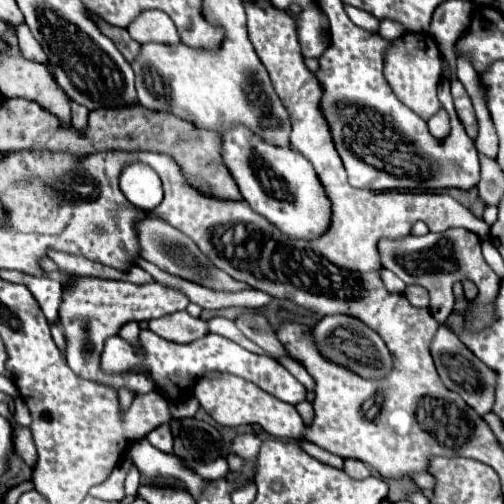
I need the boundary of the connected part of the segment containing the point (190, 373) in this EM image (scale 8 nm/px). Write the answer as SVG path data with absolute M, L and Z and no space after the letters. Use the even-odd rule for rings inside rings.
M143 329L139 333L139 345L133 345L125 341L119 335L113 335L105 341L103 353L101 353L101 369L109 375L121 375L133 369L145 369L149 377L153 379L155 387L171 401L171 403L185 403L193 391L197 381L207 373L231 373L237 377L243 377L255 385L259 385L263 391L271 393L273 397L297 405L305 401L305 387L273 357L269 355L257 355L241 345L233 343L227 337L221 337L217 333L207 333L207 337L201 337L191 343L173 343L151 329Z

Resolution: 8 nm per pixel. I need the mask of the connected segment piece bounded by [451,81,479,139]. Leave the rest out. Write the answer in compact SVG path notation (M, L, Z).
M451 81L451 95L453 95L453 101L455 101L455 109L457 109L457 115L467 131L467 135L471 139L477 139L477 133L479 133L479 125L477 125L477 117L475 117L475 111L473 111L473 103L465 91L465 87L461 85L461 81Z

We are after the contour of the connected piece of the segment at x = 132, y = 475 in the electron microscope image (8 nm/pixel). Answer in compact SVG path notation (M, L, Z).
M133 465L131 471L129 471L129 475L127 475L127 479L125 479L125 497L127 497L127 499L135 497L139 485L141 485L141 475L139 475L139 471L137 471L135 465Z

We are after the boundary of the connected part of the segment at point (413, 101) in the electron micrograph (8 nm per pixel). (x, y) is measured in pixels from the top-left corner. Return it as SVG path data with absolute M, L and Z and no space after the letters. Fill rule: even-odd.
M405 33L391 41L387 49L399 49L399 55L389 55L389 61L385 61L385 79L387 79L396 97L405 103L411 111L415 111L425 121L431 119L439 109L443 109L437 87L443 77L443 55L433 43L433 39L427 33ZM419 45L425 45L425 49L419 49Z

